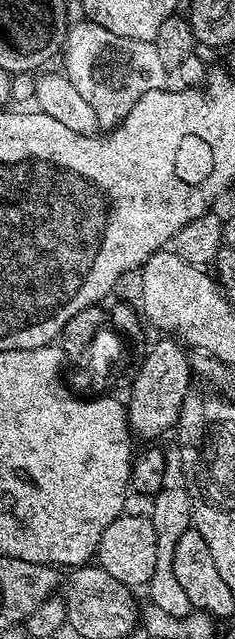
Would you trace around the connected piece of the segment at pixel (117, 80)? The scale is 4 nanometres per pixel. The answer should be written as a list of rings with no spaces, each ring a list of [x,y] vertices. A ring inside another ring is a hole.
[[[89,20],[73,23],[69,27],[64,43],[65,54],[64,73],[67,78],[72,80],[72,84],[76,84],[76,88],[80,92],[80,96],[84,96],[84,100],[94,102],[97,94],[106,94],[107,102],[98,110],[98,125],[102,128],[113,128],[119,125],[126,119],[128,112],[132,112],[132,108],[136,104],[136,100],[140,100],[140,96],[167,85],[168,73],[163,64],[160,64],[159,53],[156,52],[153,42],[118,36],[101,27],[100,24]]]

